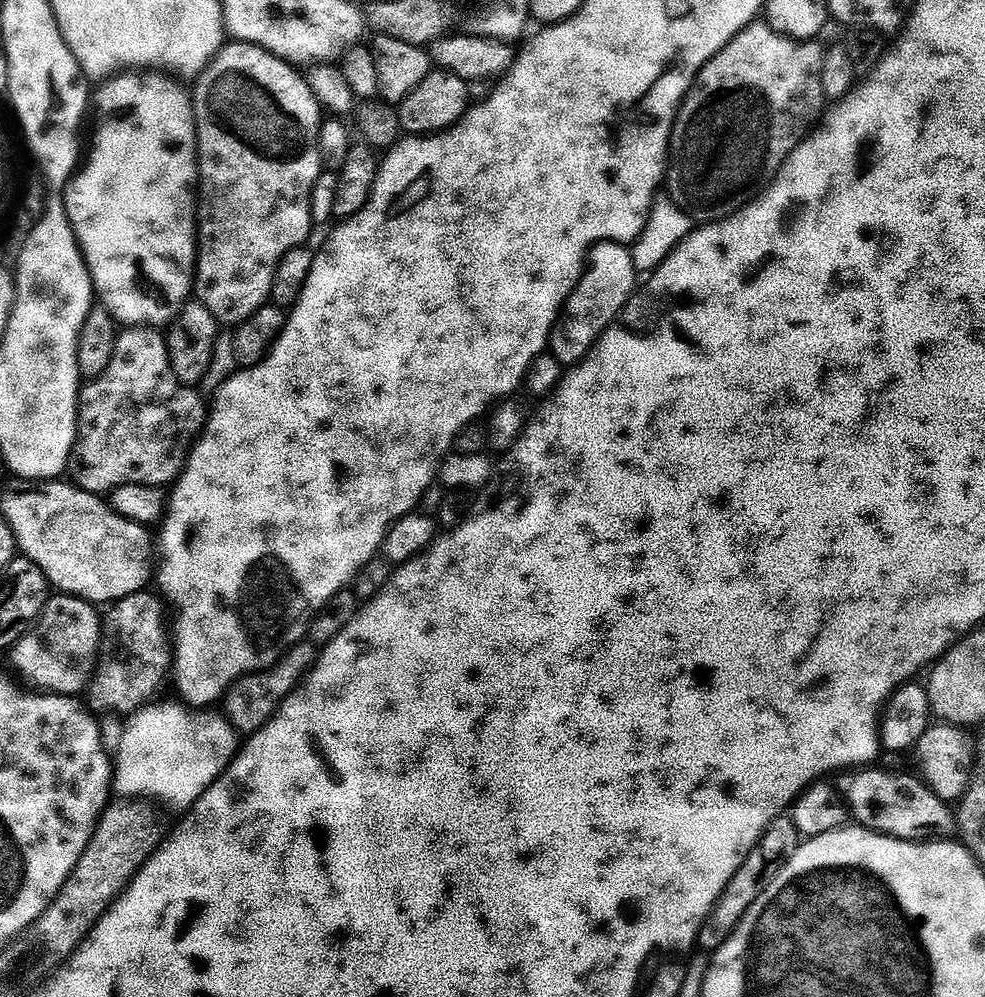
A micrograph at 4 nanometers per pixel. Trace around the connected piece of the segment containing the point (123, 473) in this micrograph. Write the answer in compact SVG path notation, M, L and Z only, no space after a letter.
M134 326L129 330L121 331L118 336L116 352L112 356L112 361L108 367L108 373L105 374L103 380L99 381L97 388L100 389L98 389L85 404L83 401L78 408L76 447L72 450L72 458L70 461L70 476L71 472L73 476L71 476L71 479L75 481L79 487L83 488L85 492L95 492L97 494L111 494L115 492L117 488L126 487L128 485L163 489L171 480L172 483L179 481L182 473L185 471L193 447L206 427L206 408L204 412L204 400L199 396L199 391L185 388L184 385L178 382L178 378L170 366L167 339L165 339L163 335L159 336L159 334L152 329L152 326Z

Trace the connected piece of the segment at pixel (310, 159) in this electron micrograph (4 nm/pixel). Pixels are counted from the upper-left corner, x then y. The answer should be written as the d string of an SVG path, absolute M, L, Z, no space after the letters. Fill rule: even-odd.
M232 42L220 49L212 58L211 64L199 73L194 94L194 115L196 117L196 143L200 158L200 175L198 177L198 259L194 277L194 292L199 303L214 314L217 325L232 324L239 326L247 322L256 312L269 303L272 287L276 281L276 272L280 269L284 255L295 248L307 245L308 235L314 232L312 222L312 191L322 175L320 159L320 126L322 109L315 94L310 90L307 79L300 76L295 67L287 60L273 56L271 52L256 44Z

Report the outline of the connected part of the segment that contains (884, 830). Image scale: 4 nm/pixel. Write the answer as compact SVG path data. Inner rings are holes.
M876 766L856 770L841 775L840 778L839 795L861 828L871 828L873 832L878 832L881 836L892 836L895 840L913 842L923 841L923 836L957 835L957 817L953 809L940 800L938 794L923 779L915 780L912 776L879 772Z

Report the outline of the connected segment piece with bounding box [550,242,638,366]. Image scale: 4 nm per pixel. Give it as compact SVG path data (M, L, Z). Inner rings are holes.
M605 242L596 245L587 257L583 276L552 330L550 355L565 366L575 366L588 359L601 336L623 317L624 308L637 291L636 279L638 273L631 251L623 243Z

